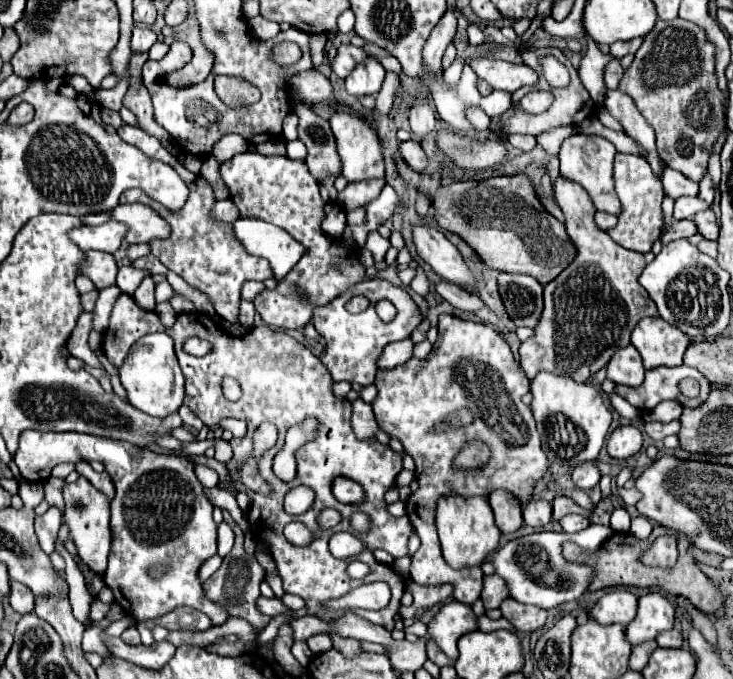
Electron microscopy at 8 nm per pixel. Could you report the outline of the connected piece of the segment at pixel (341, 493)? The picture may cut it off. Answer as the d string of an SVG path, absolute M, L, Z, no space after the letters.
M335 479L333 481L333 495L341 501L341 503L351 503L351 505L359 505L365 501L365 491L359 483L351 481L351 479Z

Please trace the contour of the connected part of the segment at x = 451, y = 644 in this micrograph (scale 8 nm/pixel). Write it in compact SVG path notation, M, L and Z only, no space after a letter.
M451 601L451 603L445 603L429 623L427 637L433 637L437 645L443 649L443 653L455 661L459 637L475 629L477 629L477 617L471 605Z

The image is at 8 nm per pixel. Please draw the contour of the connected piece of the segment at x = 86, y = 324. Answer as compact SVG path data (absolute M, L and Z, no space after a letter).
M83 312L77 320L66 347L73 357L81 357L87 365L103 369L101 361L95 357L88 344L88 337L92 330L93 313Z

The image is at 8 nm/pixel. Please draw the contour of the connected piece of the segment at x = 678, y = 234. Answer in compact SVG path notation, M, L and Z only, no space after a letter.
M685 219L685 221L673 221L671 229L663 235L663 245L667 245L669 241L675 241L675 239L683 239L683 237L691 237L697 233L697 225L695 221L691 219Z

